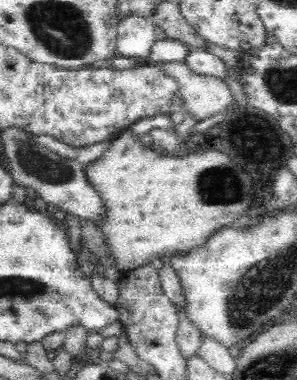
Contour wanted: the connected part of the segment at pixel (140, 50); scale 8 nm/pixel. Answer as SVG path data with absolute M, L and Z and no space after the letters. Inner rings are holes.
M132 15L123 17L117 26L115 45L123 57L146 58L156 42L154 22L150 16Z

